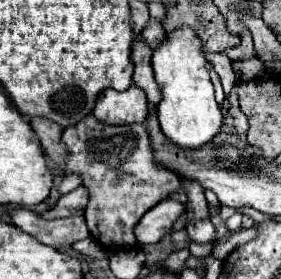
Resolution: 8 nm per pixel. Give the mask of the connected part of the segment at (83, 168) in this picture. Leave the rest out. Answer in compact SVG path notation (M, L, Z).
M89 115L75 127L63 131L63 143L69 149L69 157L59 173L79 173L83 177L83 185L89 189L85 219L91 235L95 239L105 239L99 241L105 249L137 247L133 237L133 227L137 221L153 205L167 199L169 193L181 187L181 181L173 171L155 163L145 123L107 125Z

